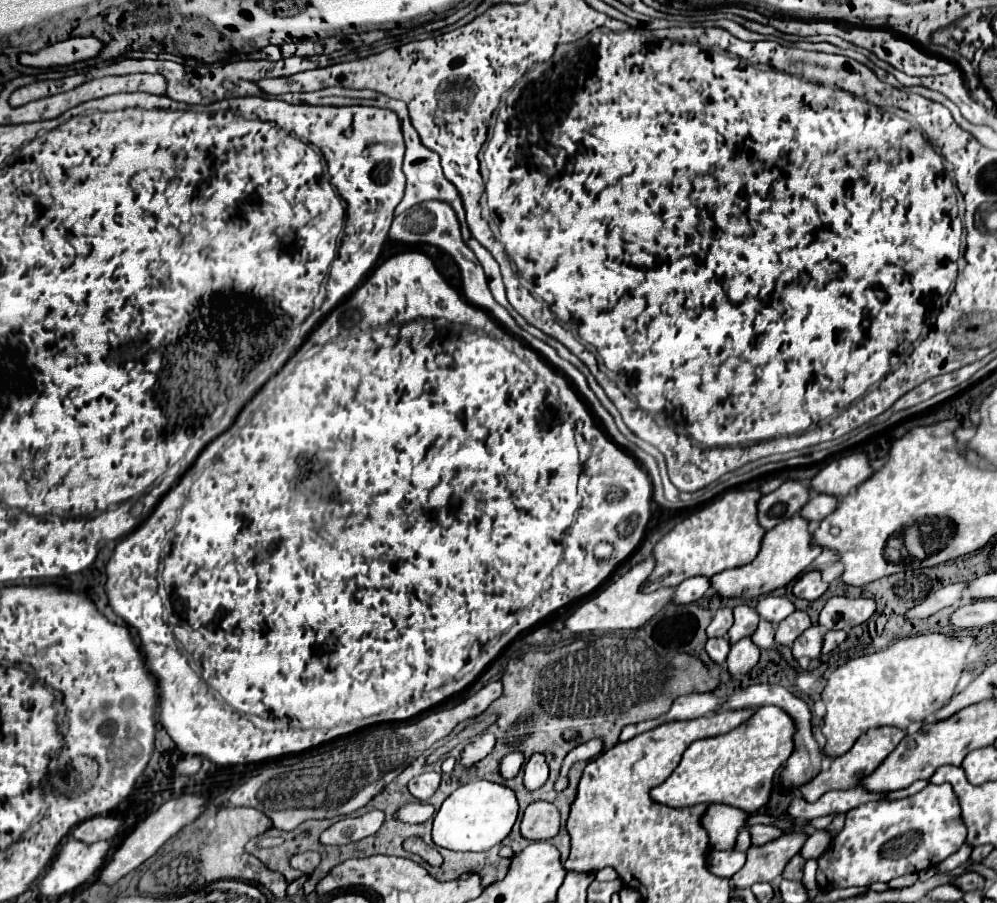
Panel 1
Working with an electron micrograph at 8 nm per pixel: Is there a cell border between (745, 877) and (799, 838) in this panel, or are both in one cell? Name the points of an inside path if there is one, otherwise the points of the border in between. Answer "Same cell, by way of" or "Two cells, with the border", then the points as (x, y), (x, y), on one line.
Same cell, by way of (787, 853)

